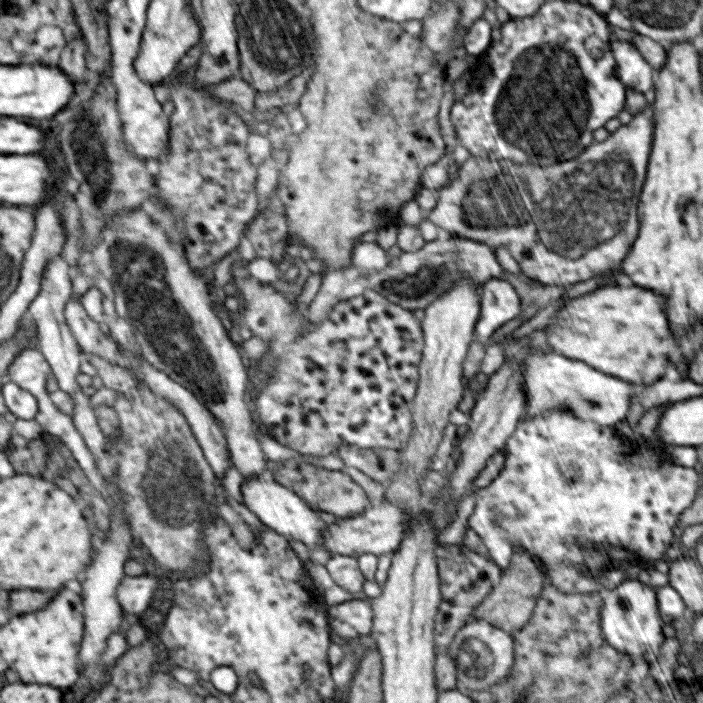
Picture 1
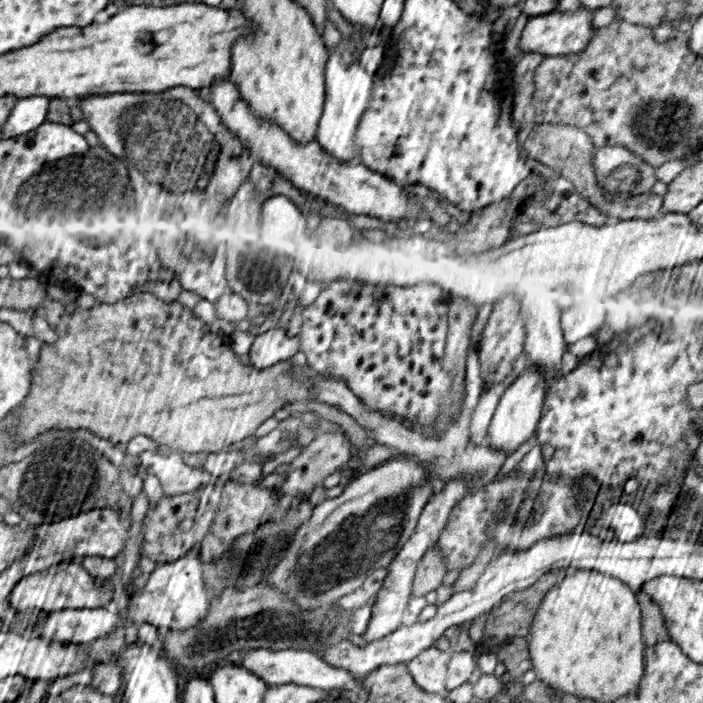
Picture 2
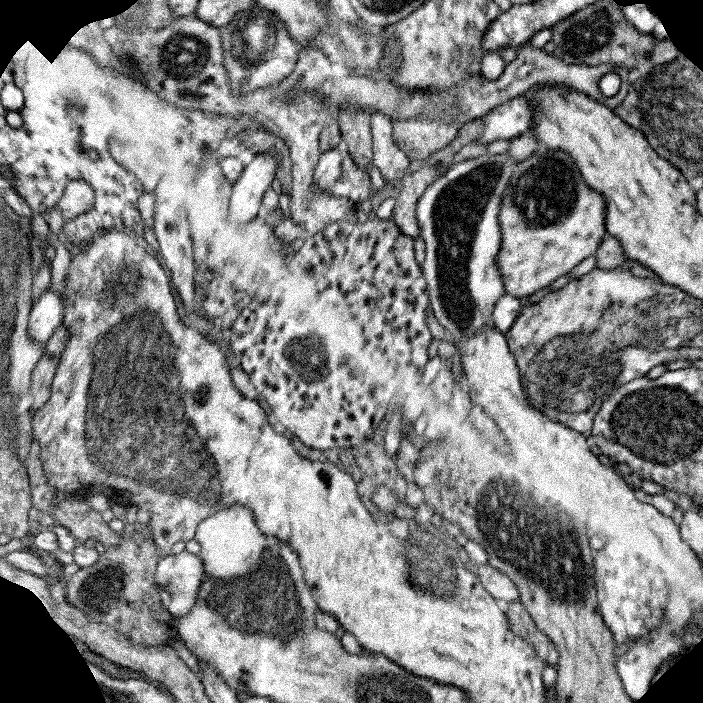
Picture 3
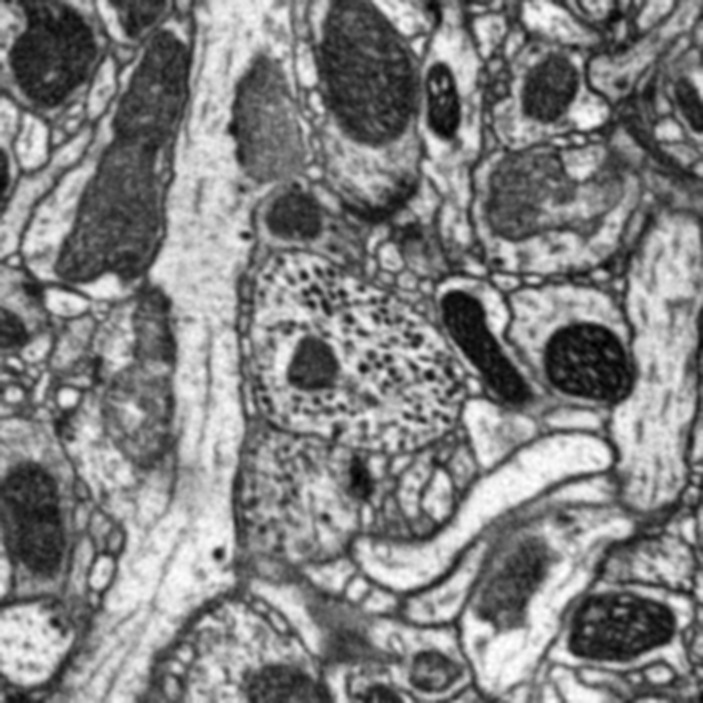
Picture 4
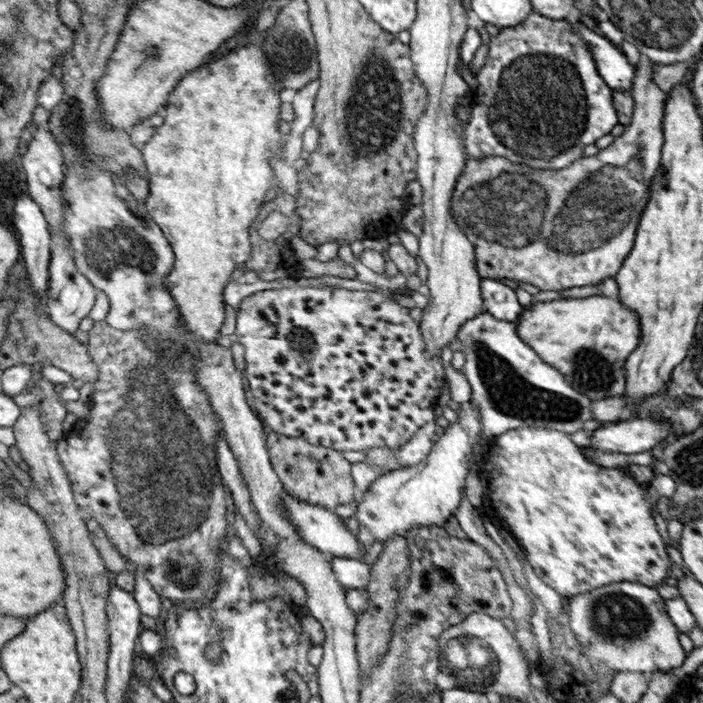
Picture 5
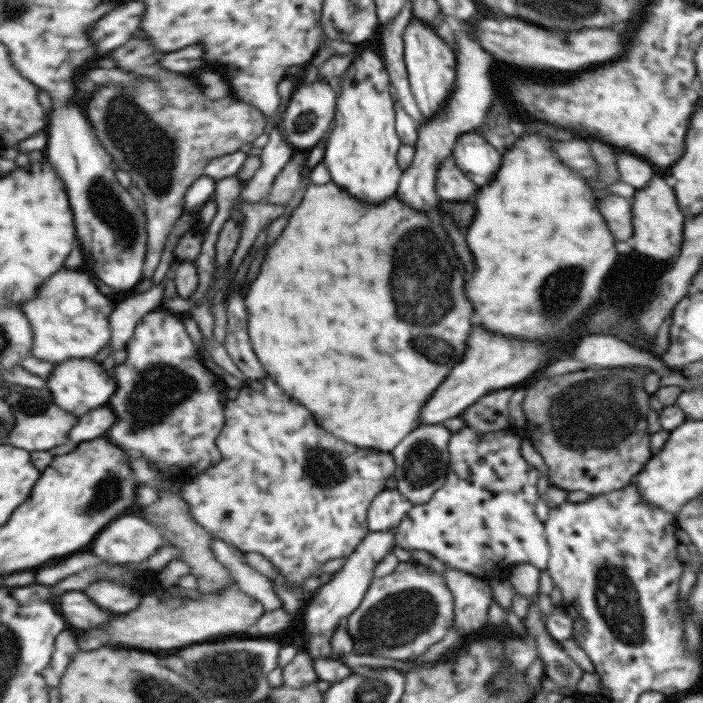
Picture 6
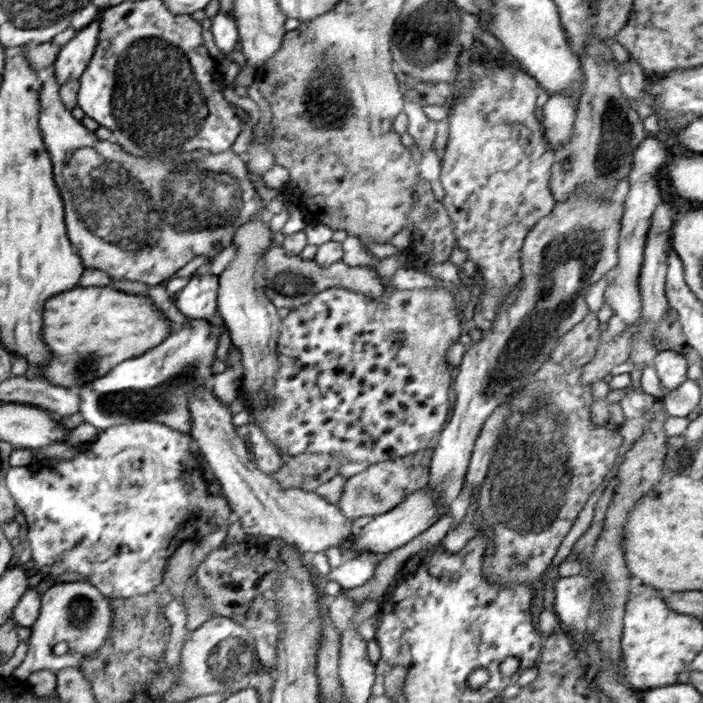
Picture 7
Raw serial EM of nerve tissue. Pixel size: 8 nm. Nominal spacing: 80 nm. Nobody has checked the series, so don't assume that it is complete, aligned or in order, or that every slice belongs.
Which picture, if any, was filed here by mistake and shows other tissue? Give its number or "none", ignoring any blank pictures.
6

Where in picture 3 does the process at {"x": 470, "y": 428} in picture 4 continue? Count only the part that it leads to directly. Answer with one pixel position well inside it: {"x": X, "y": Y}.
{"x": 394, "y": 164}

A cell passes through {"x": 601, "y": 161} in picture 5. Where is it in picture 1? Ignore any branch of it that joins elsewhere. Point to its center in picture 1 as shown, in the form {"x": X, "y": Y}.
{"x": 565, "y": 223}

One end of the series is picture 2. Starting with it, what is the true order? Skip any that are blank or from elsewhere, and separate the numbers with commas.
2, 1, 7, 5, 3, 4

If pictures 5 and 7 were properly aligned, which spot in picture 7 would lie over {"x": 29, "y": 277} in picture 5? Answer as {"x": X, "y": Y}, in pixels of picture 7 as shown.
{"x": 666, "y": 270}

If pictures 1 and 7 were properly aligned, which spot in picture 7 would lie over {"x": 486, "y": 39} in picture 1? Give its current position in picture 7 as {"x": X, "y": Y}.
{"x": 216, "y": 39}

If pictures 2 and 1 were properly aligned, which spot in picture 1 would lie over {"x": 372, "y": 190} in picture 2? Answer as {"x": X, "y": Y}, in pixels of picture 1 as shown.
{"x": 506, "y": 404}

